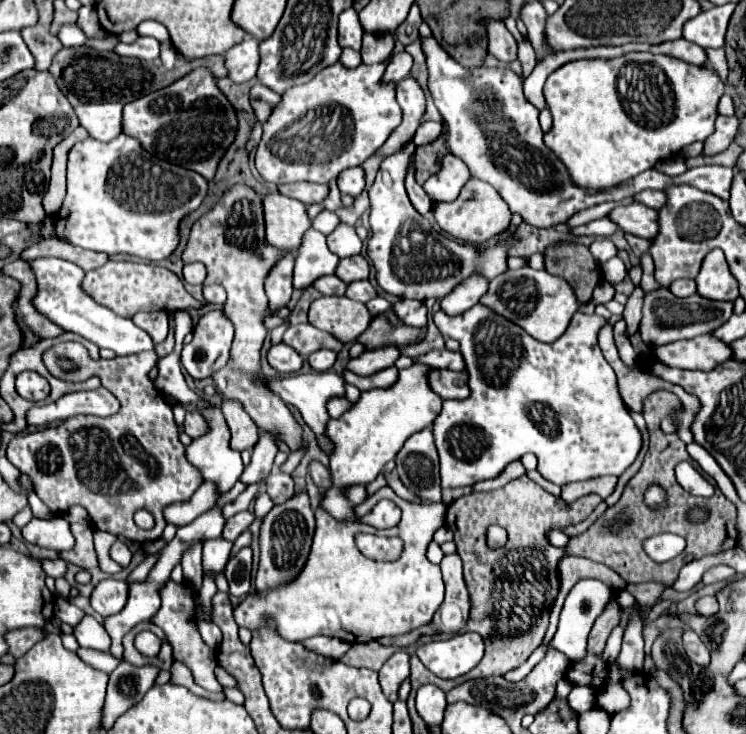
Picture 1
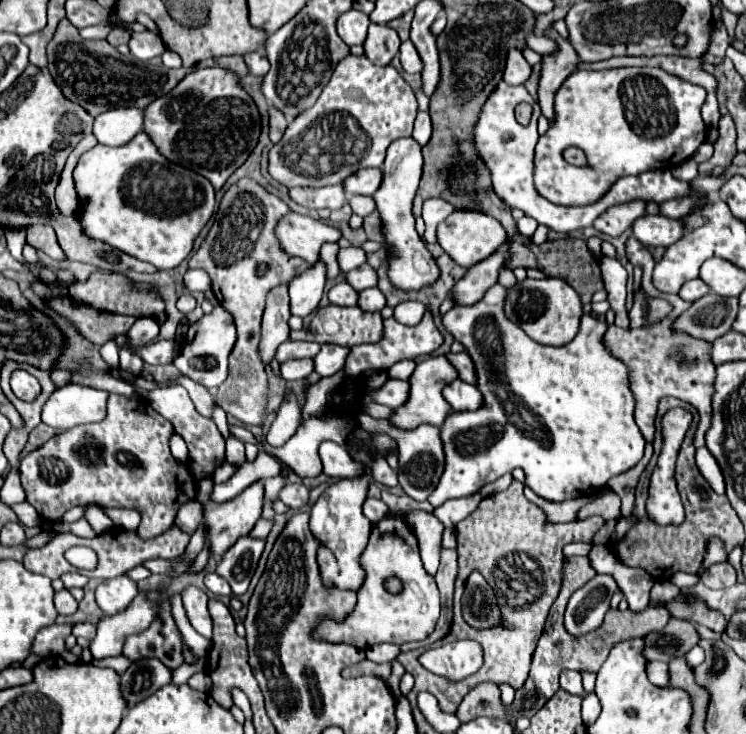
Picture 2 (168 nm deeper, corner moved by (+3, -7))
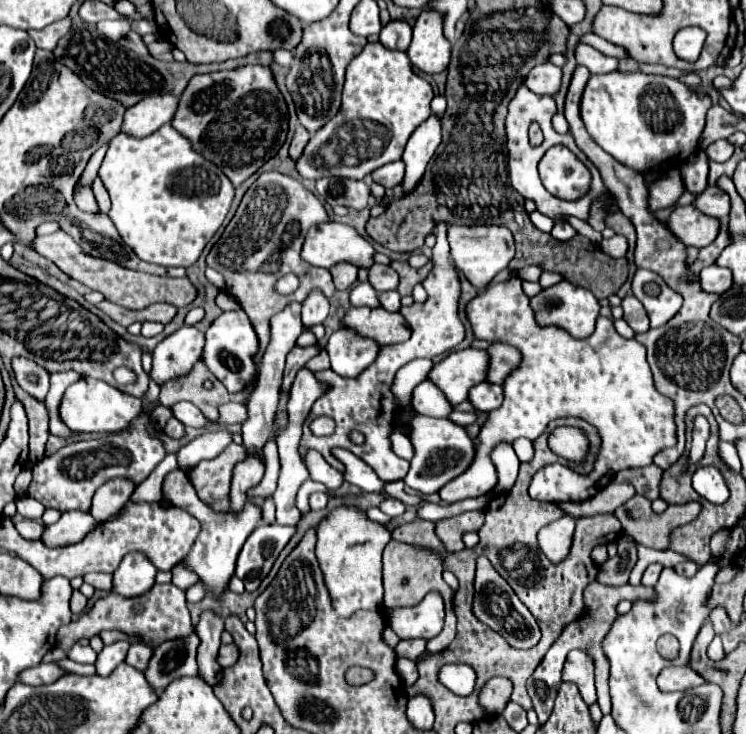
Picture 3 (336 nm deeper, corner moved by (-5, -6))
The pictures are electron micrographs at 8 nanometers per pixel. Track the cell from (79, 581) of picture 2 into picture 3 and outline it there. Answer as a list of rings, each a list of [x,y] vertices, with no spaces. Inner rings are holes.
[[[86,574],[84,582],[92,584],[98,590],[112,590],[112,576],[108,574]]]

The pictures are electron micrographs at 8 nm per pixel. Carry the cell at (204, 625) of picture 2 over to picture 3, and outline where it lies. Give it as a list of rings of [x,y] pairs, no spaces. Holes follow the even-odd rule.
[[[204,610],[200,614],[200,622],[196,626],[196,634],[200,638],[198,646],[198,666],[202,678],[214,686],[222,676],[222,668],[216,664],[216,654],[220,648],[220,634],[224,630],[224,620],[214,610]]]

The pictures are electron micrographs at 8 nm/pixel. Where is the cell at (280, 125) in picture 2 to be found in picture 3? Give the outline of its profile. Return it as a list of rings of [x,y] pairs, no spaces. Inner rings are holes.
[[[298,126],[296,132],[294,132],[294,136],[292,136],[292,142],[290,142],[290,156],[292,156],[292,160],[296,160],[300,156],[300,152],[306,146],[308,138],[310,138],[308,130],[304,126]]]

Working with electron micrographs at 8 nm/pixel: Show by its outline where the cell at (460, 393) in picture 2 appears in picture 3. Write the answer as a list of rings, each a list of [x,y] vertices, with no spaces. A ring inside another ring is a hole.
[[[482,382],[482,384],[474,386],[474,388],[470,388],[468,400],[470,400],[470,404],[472,404],[476,410],[480,410],[480,412],[496,410],[496,408],[502,404],[502,386]]]

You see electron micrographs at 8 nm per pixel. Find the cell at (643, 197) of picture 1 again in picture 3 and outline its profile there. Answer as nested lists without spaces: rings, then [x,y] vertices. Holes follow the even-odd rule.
[[[708,186],[702,194],[698,194],[698,198],[694,198],[692,204],[702,210],[702,214],[714,216],[718,220],[726,220],[730,212],[730,198],[718,186]]]

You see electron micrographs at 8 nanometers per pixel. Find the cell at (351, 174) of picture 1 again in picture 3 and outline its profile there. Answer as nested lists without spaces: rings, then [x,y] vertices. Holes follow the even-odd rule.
[[[398,160],[398,162],[390,162],[378,170],[374,170],[374,174],[370,174],[374,182],[382,184],[384,188],[394,188],[402,182],[404,178],[404,162]]]

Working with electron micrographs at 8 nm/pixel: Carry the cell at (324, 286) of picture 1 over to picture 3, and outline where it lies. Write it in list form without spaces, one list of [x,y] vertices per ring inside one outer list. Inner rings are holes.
[[[362,282],[362,284],[356,284],[352,290],[350,290],[350,304],[352,306],[370,306],[370,308],[378,308],[378,292],[368,284],[368,282]]]

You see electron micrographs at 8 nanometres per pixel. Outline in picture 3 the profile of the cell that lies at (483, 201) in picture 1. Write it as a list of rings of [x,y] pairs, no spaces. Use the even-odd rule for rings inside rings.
[[[448,226],[448,242],[454,264],[478,290],[484,290],[484,286],[514,258],[514,236],[504,226]]]

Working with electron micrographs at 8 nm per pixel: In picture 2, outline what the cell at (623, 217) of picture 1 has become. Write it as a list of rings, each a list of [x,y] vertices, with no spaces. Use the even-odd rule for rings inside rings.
[[[644,215],[642,219],[634,221],[632,235],[646,247],[670,247],[684,237],[684,221],[664,215]]]

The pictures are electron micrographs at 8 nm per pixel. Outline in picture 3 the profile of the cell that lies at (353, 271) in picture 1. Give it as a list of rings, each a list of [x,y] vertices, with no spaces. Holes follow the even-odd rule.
[[[374,264],[368,270],[368,282],[374,286],[376,292],[396,290],[396,286],[398,286],[398,274],[390,266]]]

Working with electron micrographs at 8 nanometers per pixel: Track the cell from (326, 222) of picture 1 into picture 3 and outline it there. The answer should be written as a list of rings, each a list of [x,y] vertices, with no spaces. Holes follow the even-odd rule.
[[[338,262],[338,266],[330,268],[330,274],[332,274],[334,286],[338,290],[350,290],[356,284],[358,270],[356,270],[356,266],[350,266],[350,262]]]

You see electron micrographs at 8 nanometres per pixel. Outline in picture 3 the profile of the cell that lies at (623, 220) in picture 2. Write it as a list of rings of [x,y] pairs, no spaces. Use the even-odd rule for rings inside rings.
[[[674,168],[668,172],[668,178],[660,178],[648,184],[650,190],[650,210],[660,210],[674,206],[674,202],[684,192],[684,182],[680,178],[680,170]]]

